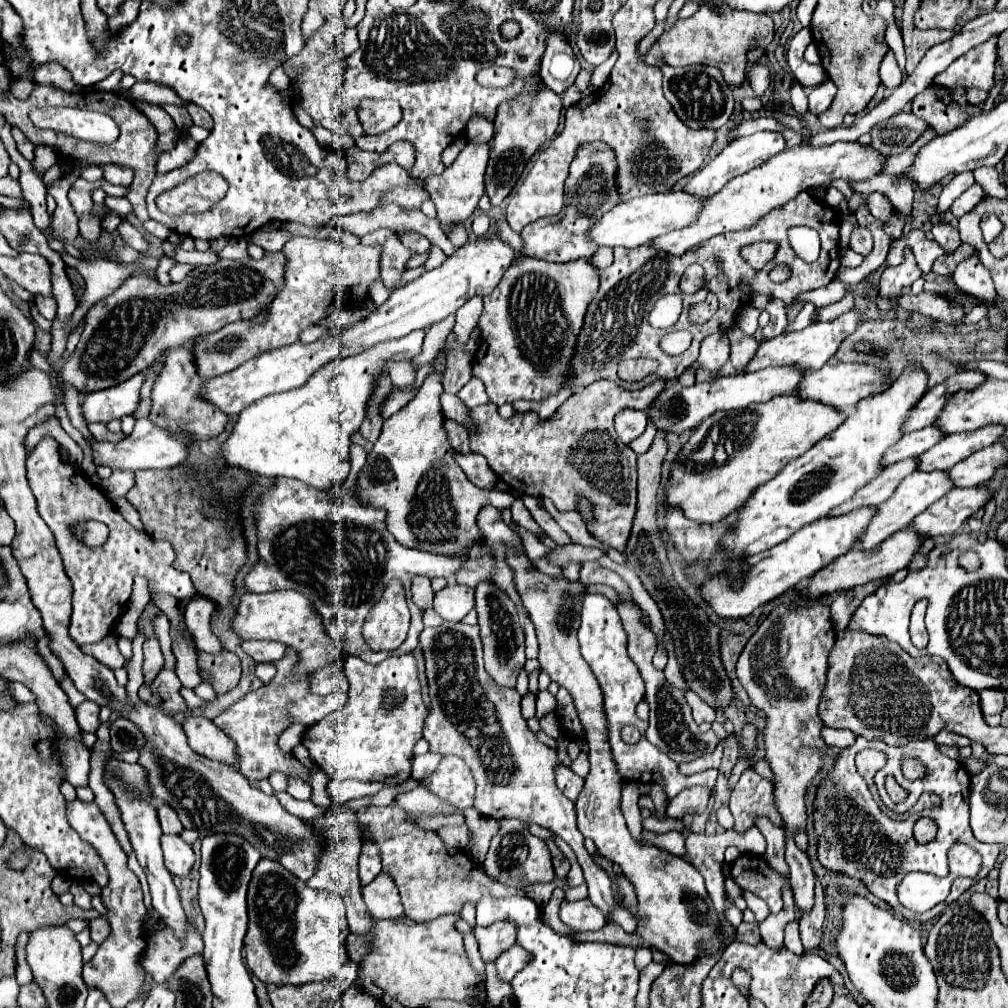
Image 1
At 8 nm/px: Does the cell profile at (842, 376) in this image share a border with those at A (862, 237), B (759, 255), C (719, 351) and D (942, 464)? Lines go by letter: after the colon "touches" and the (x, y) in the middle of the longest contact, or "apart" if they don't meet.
A: apart
B: apart
C: apart
D: apart

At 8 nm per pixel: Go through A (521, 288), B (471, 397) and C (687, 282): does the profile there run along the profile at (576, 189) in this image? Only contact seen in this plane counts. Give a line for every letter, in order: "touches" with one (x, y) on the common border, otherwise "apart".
A: touches (552, 261)
B: apart
C: apart

